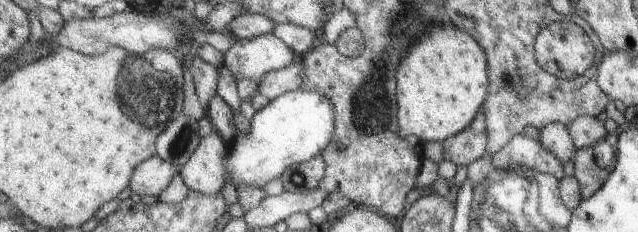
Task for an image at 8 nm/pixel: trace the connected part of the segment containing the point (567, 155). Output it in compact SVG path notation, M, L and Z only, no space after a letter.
M561 123L548 124L541 132L540 143L561 164L574 161L577 147L574 145L567 127Z

